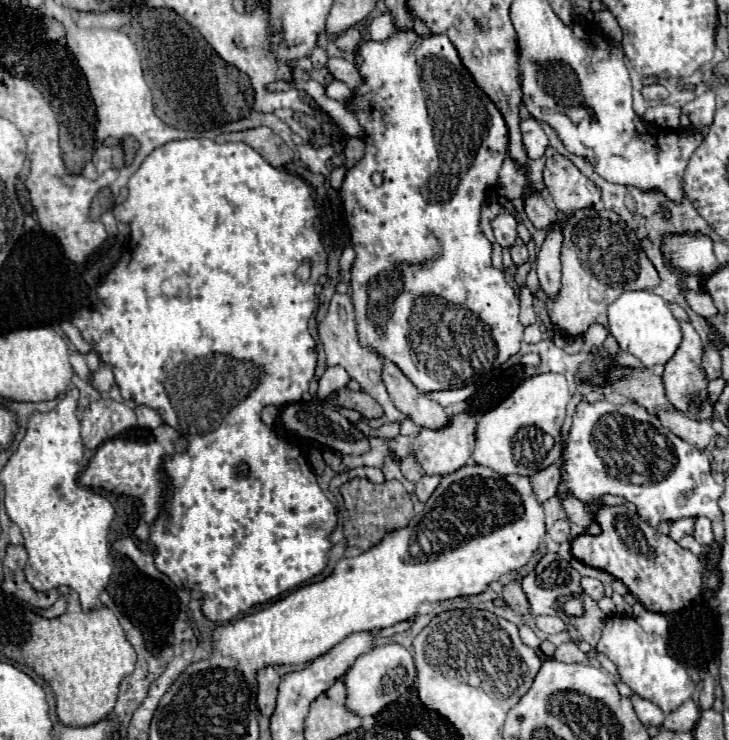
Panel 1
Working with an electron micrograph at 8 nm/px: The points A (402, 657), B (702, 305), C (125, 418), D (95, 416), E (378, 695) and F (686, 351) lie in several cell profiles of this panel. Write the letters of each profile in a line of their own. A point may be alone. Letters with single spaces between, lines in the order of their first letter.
A E
B
C D
F

